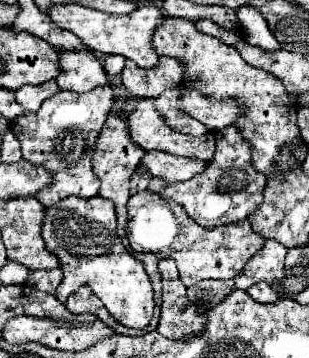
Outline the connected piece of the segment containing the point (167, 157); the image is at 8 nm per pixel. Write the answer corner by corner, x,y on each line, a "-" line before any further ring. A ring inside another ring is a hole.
147,151
141,159
141,167
151,177
163,177
167,181
187,181
193,175
205,171
207,163
201,159
187,159
165,151

